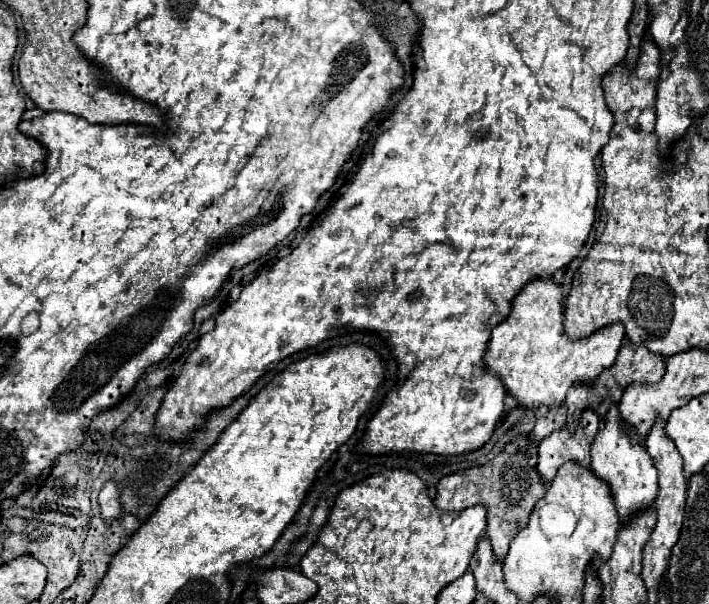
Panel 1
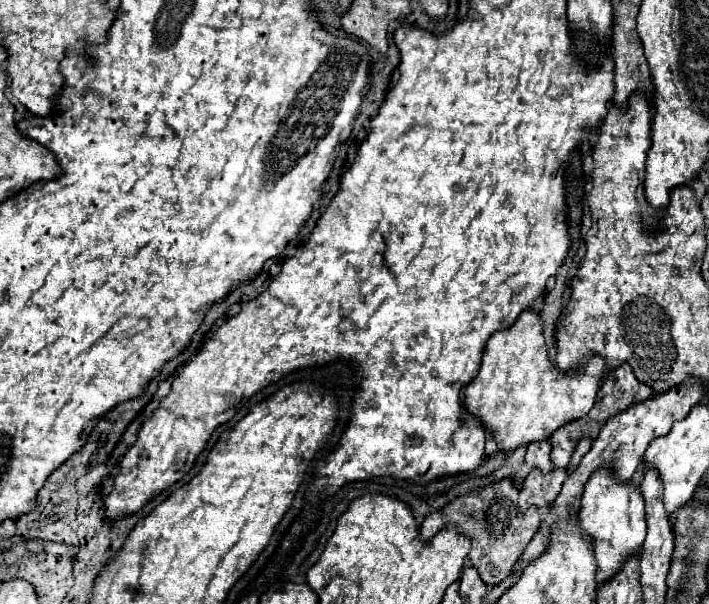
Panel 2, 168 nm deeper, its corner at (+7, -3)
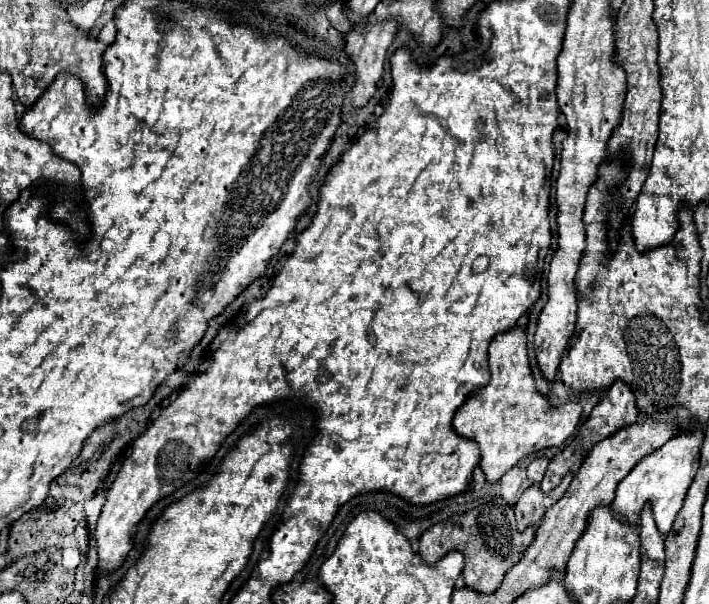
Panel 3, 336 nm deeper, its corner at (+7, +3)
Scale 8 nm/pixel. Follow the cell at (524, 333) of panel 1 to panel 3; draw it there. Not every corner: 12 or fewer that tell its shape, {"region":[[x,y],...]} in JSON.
{"region":[[526,330],[494,336],[490,382],[452,426],[478,442],[492,484],[562,446],[582,404],[536,390]]}

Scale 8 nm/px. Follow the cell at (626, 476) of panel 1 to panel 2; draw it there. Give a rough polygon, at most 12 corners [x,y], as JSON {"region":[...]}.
{"region":[[598,470],[580,528],[602,586],[640,554],[642,492]]}

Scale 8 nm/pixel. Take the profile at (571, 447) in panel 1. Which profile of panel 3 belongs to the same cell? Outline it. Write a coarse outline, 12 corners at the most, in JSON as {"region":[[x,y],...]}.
{"region":[[572,472],[552,492],[528,486],[514,504],[518,530],[538,526],[544,510],[562,498]]}

